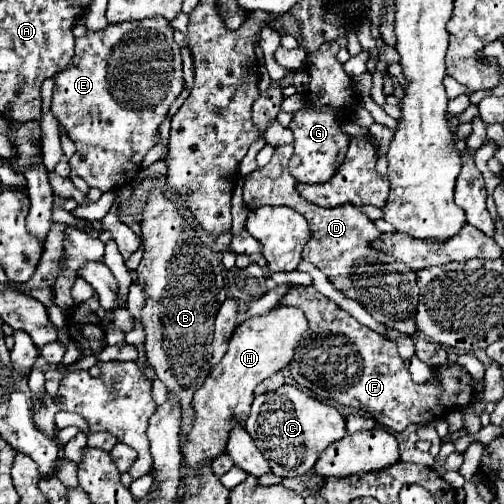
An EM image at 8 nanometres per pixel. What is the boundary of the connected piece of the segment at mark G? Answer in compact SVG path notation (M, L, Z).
M335 40L323 42L317 52L307 54L305 70L309 72L309 94L307 94L307 106L303 110L293 112L293 120L289 124L289 130L295 136L295 152L289 160L289 172L297 182L307 184L319 184L327 182L337 166L341 164L347 146L351 142L351 136L343 132L343 124L351 120L351 110L357 106L357 94L353 90L353 80L345 74L343 64L337 60L339 44Z

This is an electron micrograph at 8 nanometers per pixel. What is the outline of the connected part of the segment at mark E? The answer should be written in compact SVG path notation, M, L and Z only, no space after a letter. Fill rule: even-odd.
M149 18L149 20L137 20L137 22L121 22L121 24L109 24L101 32L89 32L85 38L79 38L75 42L75 62L67 70L55 74L55 88L53 88L53 102L51 102L51 112L55 114L57 122L67 130L67 136L71 142L77 146L75 156L69 160L71 170L81 176L89 188L97 188L101 192L119 192L127 184L131 184L139 176L141 162L147 154L147 150L155 144L155 132L161 124L161 120L167 116L173 100L183 92L185 82L183 82L183 72L181 72L181 48L173 40L173 28L165 18Z

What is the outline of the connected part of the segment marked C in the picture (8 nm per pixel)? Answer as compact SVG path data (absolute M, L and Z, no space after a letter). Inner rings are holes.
M283 384L279 390L255 396L245 428L255 440L255 446L267 458L271 474L281 478L297 478L315 466L319 454L331 442L345 436L345 418L337 412L337 408L319 402L307 392L295 388L295 384Z

